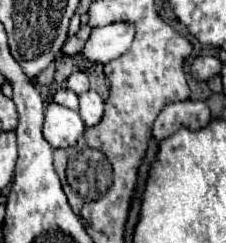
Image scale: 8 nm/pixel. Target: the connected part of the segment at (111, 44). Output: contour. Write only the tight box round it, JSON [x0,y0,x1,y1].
[82,22,134,64]

